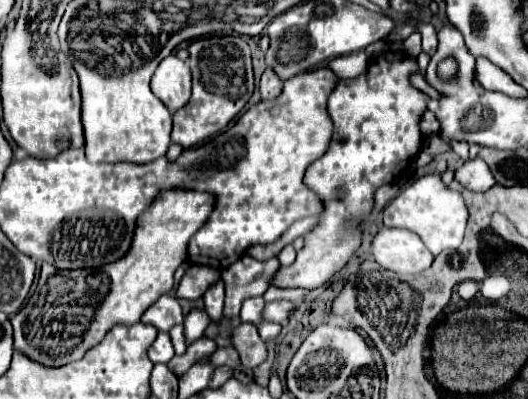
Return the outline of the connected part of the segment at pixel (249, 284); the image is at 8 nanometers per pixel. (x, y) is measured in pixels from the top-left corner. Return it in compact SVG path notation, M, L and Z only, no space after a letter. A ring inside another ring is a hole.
M244 254L234 266L222 272L222 280L226 286L226 304L224 304L224 318L236 318L240 314L240 304L244 298L262 296L268 286L272 284L272 276L280 268L280 260L272 256L270 260L258 262ZM260 270L260 274L258 274Z

